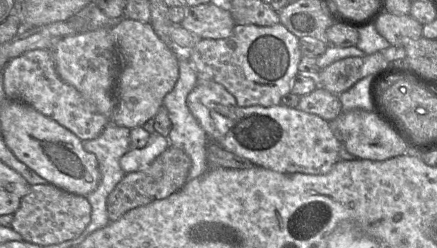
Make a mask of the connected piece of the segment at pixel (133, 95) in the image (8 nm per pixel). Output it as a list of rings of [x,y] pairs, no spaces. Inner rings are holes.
[[[124,18],[110,29],[119,64],[110,123],[129,129],[142,126],[154,117],[166,94],[174,88],[179,76],[179,57],[158,37],[150,23]]]

